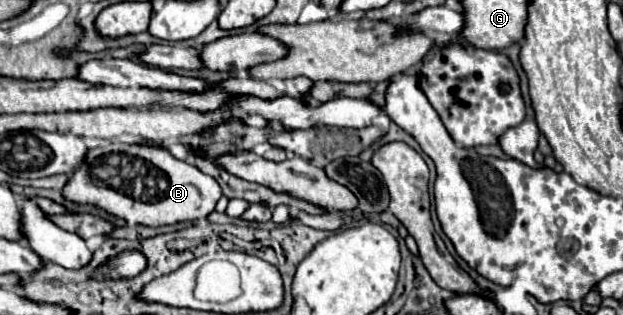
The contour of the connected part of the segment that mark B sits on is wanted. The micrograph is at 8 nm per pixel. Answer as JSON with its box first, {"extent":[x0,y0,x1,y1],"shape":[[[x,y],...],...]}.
{"extent":[62,142,222,228],"shape":[[[116,142],[88,150],[82,166],[78,166],[66,180],[62,196],[74,204],[102,208],[124,222],[156,228],[206,218],[222,196],[222,190],[212,176],[174,158],[164,148]]]}

